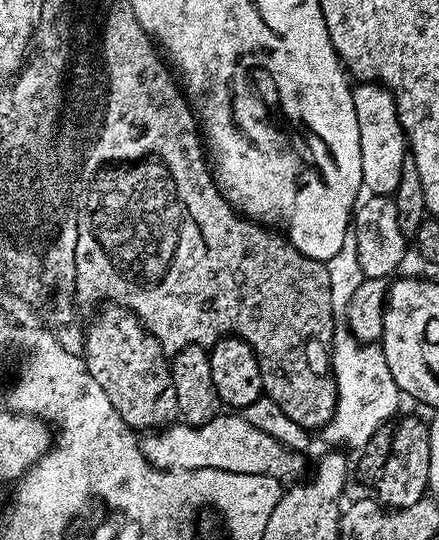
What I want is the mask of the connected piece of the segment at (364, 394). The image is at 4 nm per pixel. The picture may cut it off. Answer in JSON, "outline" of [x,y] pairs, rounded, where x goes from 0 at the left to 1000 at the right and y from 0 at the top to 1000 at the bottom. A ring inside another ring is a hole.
{"outline":[[[793,424],[777,461],[761,470],[756,480],[740,483],[740,489],[752,513],[756,583],[759,591],[768,594],[759,606],[752,631],[752,680],[765,707],[765,752],[761,774],[729,796],[729,807],[747,820],[749,828],[797,826],[804,833],[818,833],[829,830],[854,796],[904,769],[902,759],[911,741],[916,743],[916,728],[904,709],[897,707],[895,694],[879,672],[872,643],[847,633],[822,635],[800,619],[786,596],[797,552],[831,519],[815,487],[809,424]]]}

